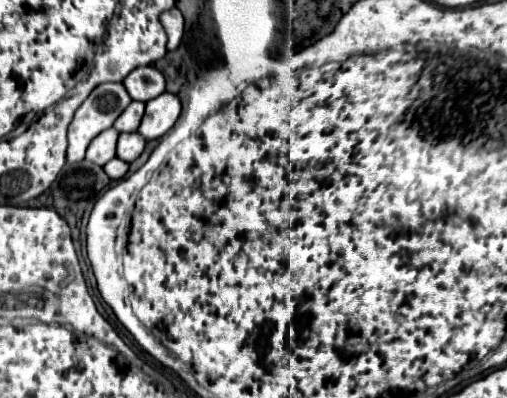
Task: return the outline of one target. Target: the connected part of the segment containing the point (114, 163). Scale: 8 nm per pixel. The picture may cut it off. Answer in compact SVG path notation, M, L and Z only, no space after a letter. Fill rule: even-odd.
M114 157L108 165L104 165L104 171L106 171L106 175L108 175L110 179L118 181L118 179L122 179L122 177L126 175L126 171L128 171L128 163L122 161L122 159L118 159L118 157Z

